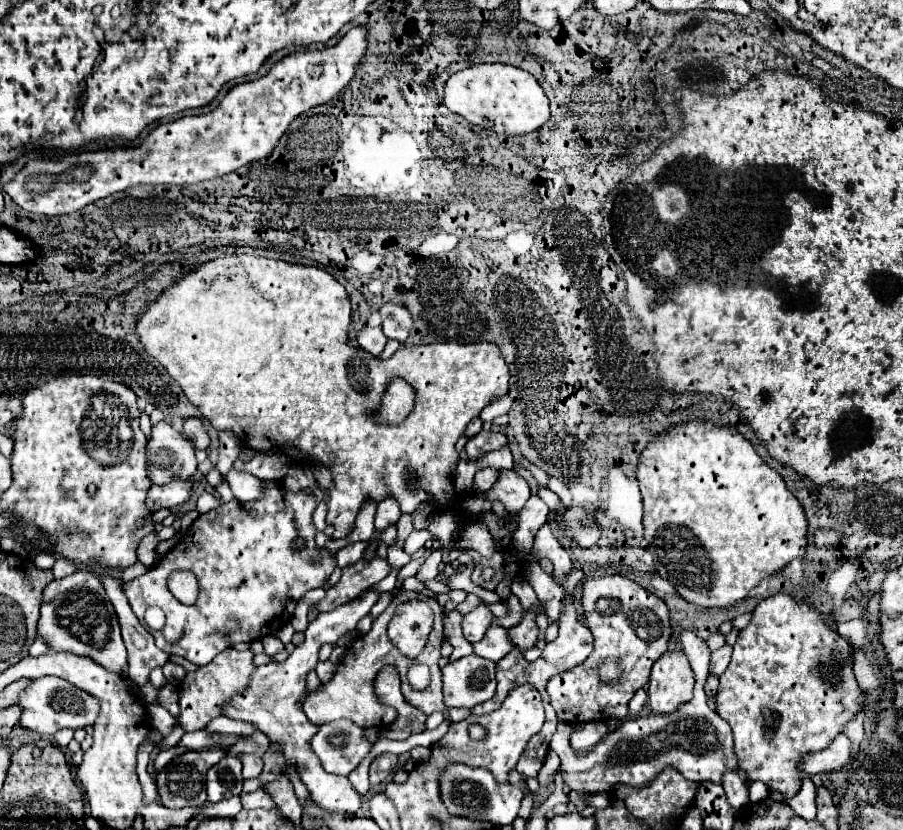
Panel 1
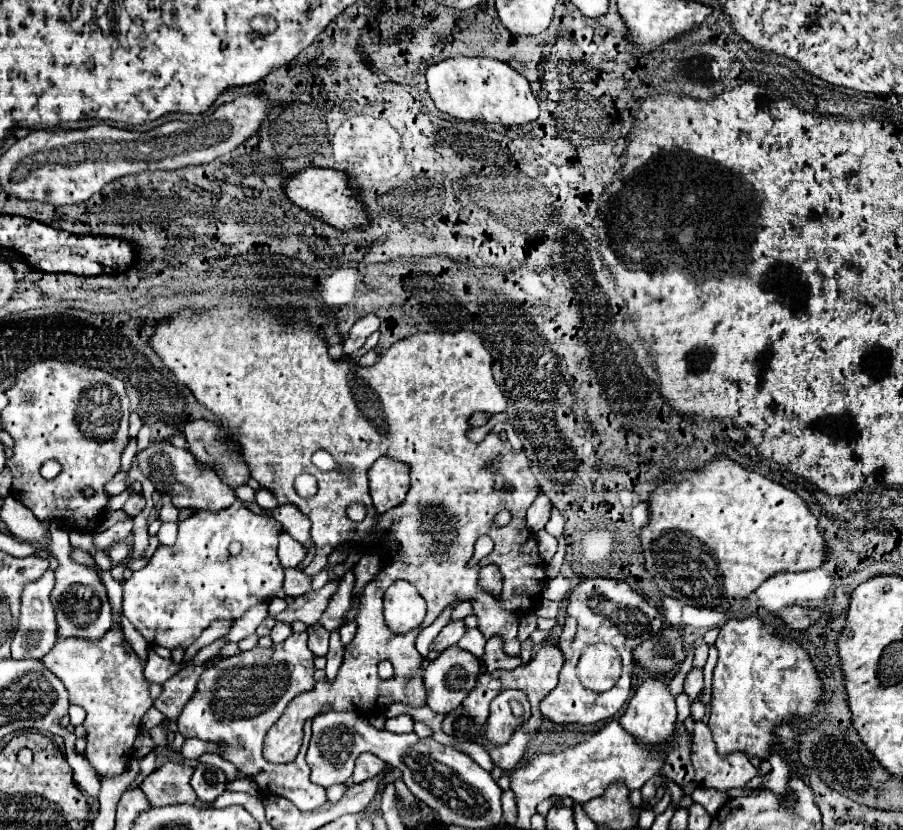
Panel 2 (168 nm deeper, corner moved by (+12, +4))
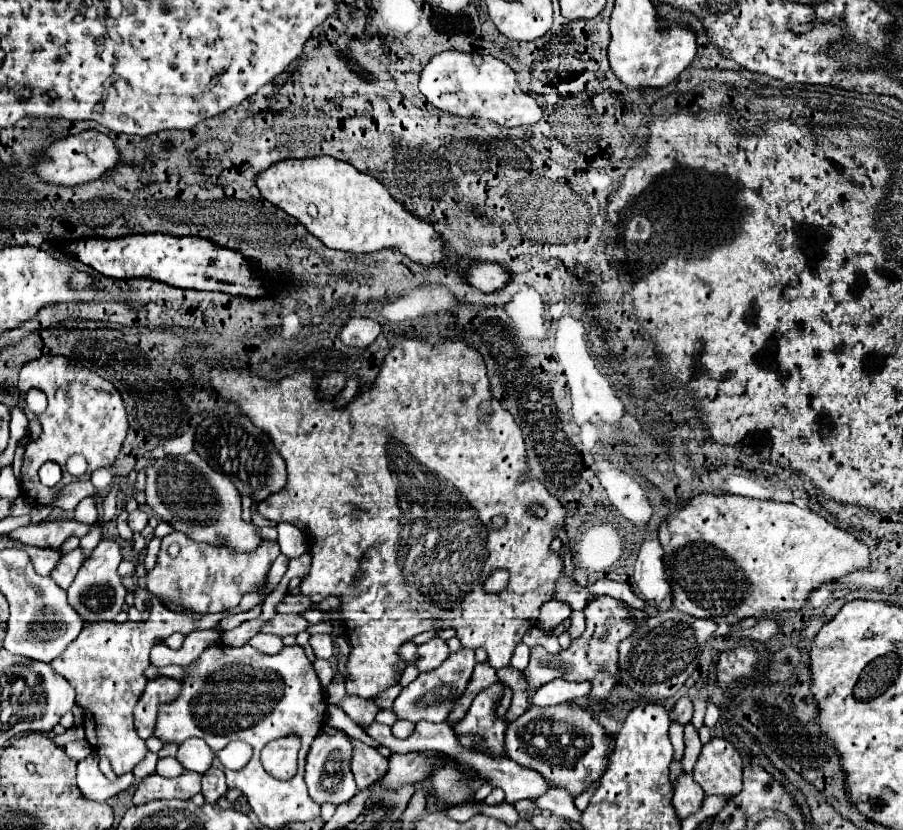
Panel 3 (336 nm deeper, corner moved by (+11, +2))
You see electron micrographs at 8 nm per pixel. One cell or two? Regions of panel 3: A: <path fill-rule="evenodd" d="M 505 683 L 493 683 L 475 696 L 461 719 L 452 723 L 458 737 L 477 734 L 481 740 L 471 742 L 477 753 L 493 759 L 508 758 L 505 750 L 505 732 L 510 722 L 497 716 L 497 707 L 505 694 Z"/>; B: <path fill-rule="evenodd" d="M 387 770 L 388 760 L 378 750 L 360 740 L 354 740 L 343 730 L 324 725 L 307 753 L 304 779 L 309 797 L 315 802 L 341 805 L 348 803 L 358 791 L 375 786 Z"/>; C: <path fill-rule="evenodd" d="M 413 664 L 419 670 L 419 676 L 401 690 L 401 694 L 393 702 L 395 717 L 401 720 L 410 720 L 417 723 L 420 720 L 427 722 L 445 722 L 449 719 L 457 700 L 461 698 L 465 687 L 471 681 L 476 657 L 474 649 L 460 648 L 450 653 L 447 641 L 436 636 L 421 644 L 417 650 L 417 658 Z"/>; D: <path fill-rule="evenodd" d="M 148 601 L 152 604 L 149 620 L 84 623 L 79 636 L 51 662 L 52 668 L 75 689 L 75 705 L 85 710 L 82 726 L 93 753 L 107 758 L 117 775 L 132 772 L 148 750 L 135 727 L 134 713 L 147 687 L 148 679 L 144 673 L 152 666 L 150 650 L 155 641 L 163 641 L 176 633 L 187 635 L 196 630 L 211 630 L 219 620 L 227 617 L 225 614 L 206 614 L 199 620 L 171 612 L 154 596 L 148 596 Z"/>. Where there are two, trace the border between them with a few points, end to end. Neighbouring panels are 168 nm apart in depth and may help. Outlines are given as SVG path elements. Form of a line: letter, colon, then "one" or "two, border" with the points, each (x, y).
A: one
B: two, border (353, 739), (350, 769), (353, 782), (358, 790)
C: two, border (449, 652), (448, 656), (438, 666), (420, 673)
D: one

